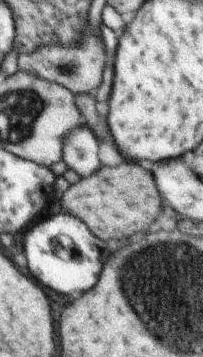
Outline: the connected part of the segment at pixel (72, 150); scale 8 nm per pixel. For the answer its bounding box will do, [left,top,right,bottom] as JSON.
[62,125,103,178]

